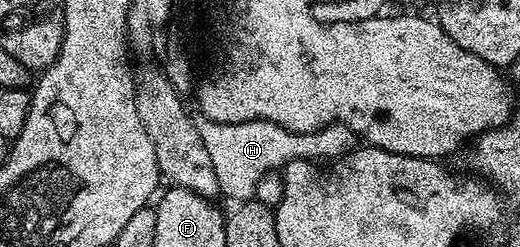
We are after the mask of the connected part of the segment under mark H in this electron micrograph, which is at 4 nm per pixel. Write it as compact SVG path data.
M206 116L194 117L192 123L199 137L206 144L207 153L214 164L215 175L221 192L235 203L252 200L255 187L263 175L278 172L293 161L334 161L358 148L357 133L346 124L329 124L319 131L291 132L275 123L253 120L241 124L215 123Z

